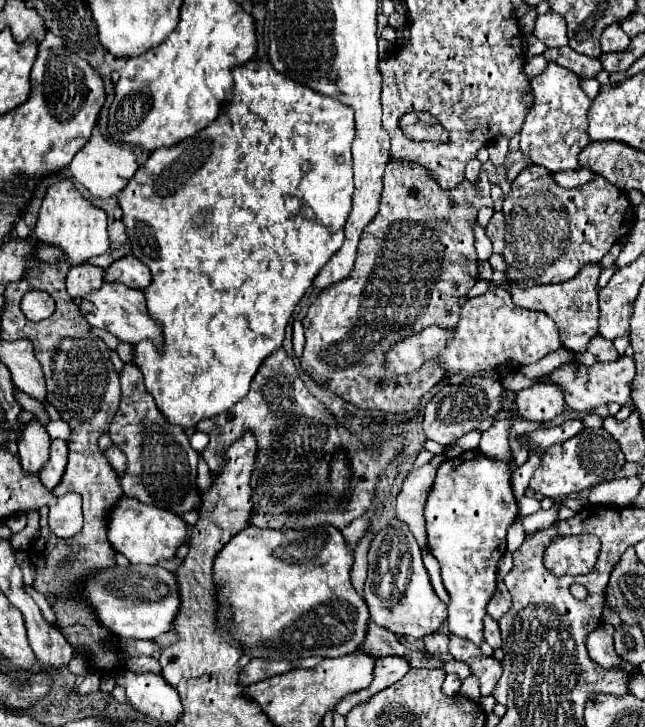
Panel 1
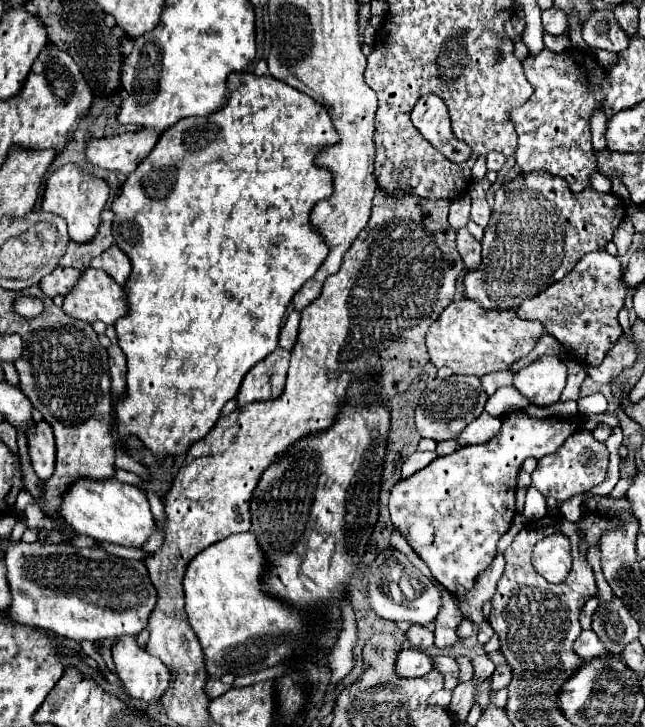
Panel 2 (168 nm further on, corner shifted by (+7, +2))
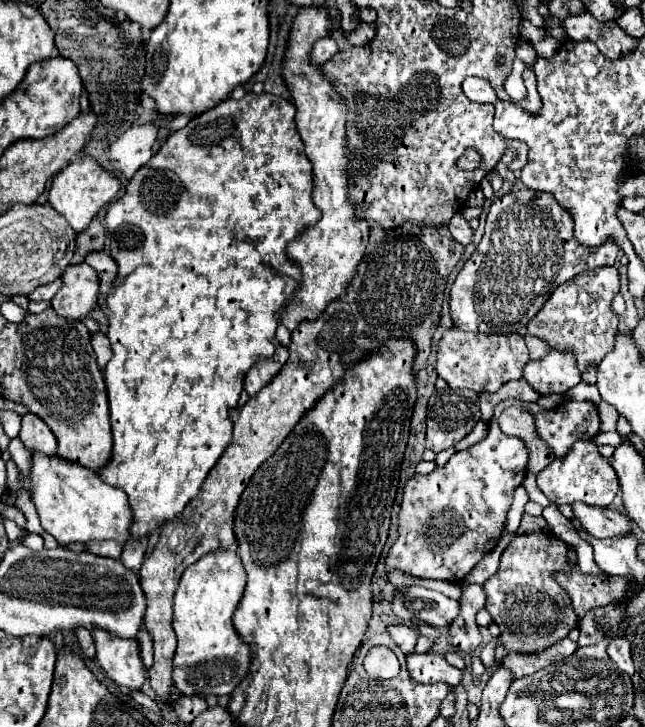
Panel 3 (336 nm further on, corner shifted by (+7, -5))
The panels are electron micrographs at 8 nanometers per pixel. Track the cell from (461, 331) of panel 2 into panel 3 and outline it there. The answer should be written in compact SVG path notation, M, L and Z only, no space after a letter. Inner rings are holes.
M454 326L446 330L446 334L440 340L438 346L438 362L436 370L442 380L450 388L466 388L474 390L476 394L482 392L496 392L502 384L522 378L522 370L526 362L530 360L528 348L524 342L524 336L512 334L512 336L492 336L492 334L480 334L480 332L460 332Z

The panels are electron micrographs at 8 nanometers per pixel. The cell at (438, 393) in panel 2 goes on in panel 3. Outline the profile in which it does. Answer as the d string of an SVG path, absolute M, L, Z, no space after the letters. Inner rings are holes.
M436 390L430 400L428 400L428 416L426 416L426 448L432 452L442 452L456 442L460 442L474 426L480 422L480 410L478 410L478 394L476 392L466 392L466 390Z

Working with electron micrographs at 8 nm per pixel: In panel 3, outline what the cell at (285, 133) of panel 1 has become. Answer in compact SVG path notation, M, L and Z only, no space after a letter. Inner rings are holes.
M246 94L242 100L228 98L220 102L216 108L202 112L182 130L176 130L168 136L164 146L158 150L144 168L136 170L126 186L126 194L110 204L106 212L106 230L108 230L108 254L118 264L118 276L108 292L106 308L108 308L108 340L112 344L112 360L104 368L104 380L108 390L108 406L110 406L110 424L112 424L112 456L98 470L100 480L120 488L128 494L130 508L134 512L134 520L130 526L130 538L142 540L150 538L156 530L160 530L166 522L174 520L192 496L200 490L204 476L208 476L208 468L216 464L228 440L232 440L232 420L230 410L238 406L238 398L242 392L242 378L260 360L266 360L274 354L276 342L276 326L280 316L294 296L300 284L300 268L296 268L286 256L286 244L302 234L308 226L314 226L320 220L320 210L314 206L312 188L312 164L304 152L304 144L300 140L296 122L296 106L278 96L278 108L272 104L272 96L268 94Z

